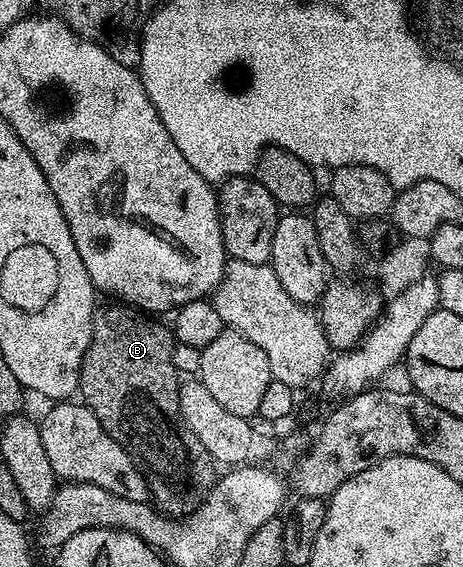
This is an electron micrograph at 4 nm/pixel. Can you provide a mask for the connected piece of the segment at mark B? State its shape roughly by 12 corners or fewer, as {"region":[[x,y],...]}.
{"region":[[100,308],[82,404],[150,474],[162,512],[195,512],[217,472],[181,415],[174,332]]}

